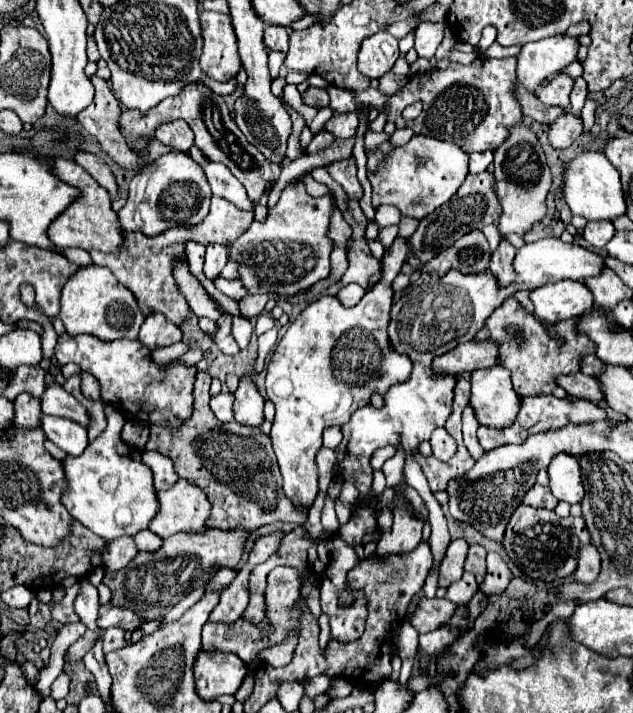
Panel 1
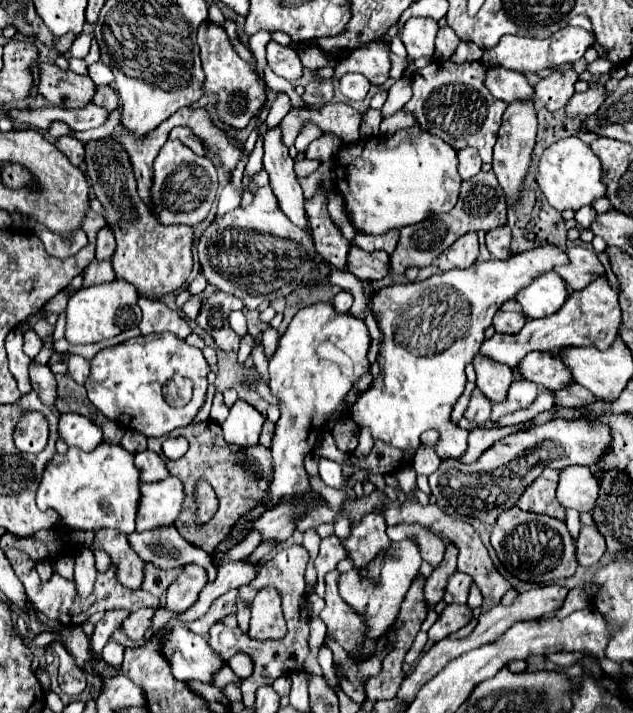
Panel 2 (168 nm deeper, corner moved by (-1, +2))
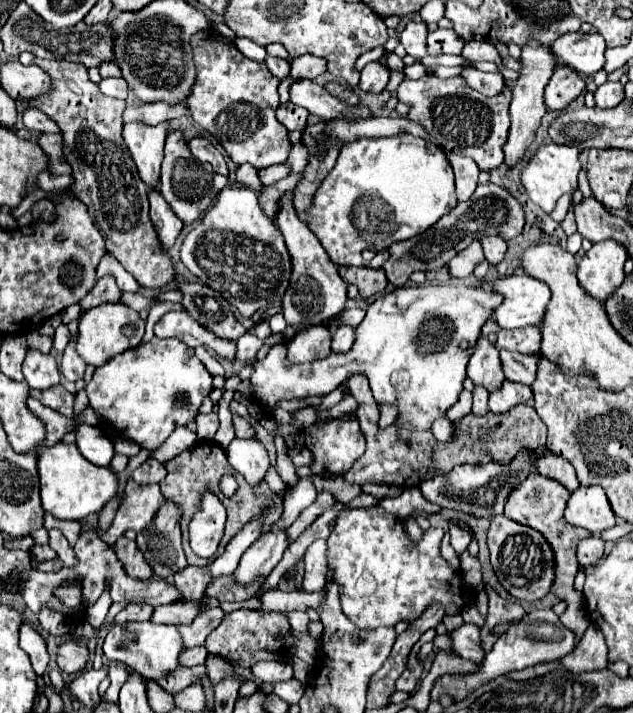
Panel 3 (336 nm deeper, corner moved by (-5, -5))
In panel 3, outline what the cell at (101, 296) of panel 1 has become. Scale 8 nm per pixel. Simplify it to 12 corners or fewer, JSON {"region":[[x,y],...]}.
{"region":[[123,303],[81,317],[77,353],[101,367],[143,341],[145,321]]}

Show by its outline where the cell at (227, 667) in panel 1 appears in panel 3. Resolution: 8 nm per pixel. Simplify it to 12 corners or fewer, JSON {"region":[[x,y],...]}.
{"region":[[113,625],[109,661],[161,679],[179,667],[177,627]]}

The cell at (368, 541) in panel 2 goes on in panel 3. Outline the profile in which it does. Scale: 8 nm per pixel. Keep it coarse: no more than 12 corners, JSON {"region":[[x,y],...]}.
{"region":[[381,507],[342,510],[327,567],[359,629],[413,623],[471,591]]}

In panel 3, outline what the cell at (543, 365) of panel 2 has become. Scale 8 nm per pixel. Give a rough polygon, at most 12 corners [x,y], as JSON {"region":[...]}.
{"region":[[499,351],[505,379],[531,385],[541,355]]}

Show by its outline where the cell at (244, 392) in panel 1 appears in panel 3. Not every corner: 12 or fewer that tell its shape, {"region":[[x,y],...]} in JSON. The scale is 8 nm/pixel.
{"region":[[233,439],[227,459],[249,485],[269,471],[259,439]]}

